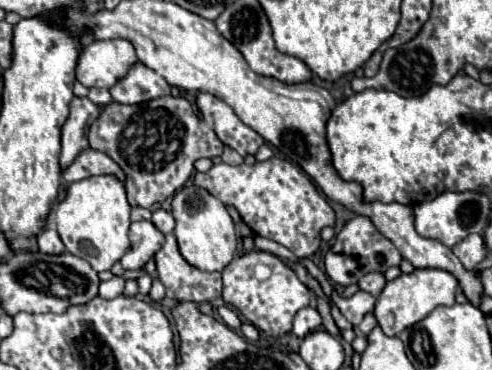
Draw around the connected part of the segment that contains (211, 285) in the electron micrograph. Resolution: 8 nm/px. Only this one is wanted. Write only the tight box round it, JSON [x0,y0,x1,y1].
[155,234,221,302]

